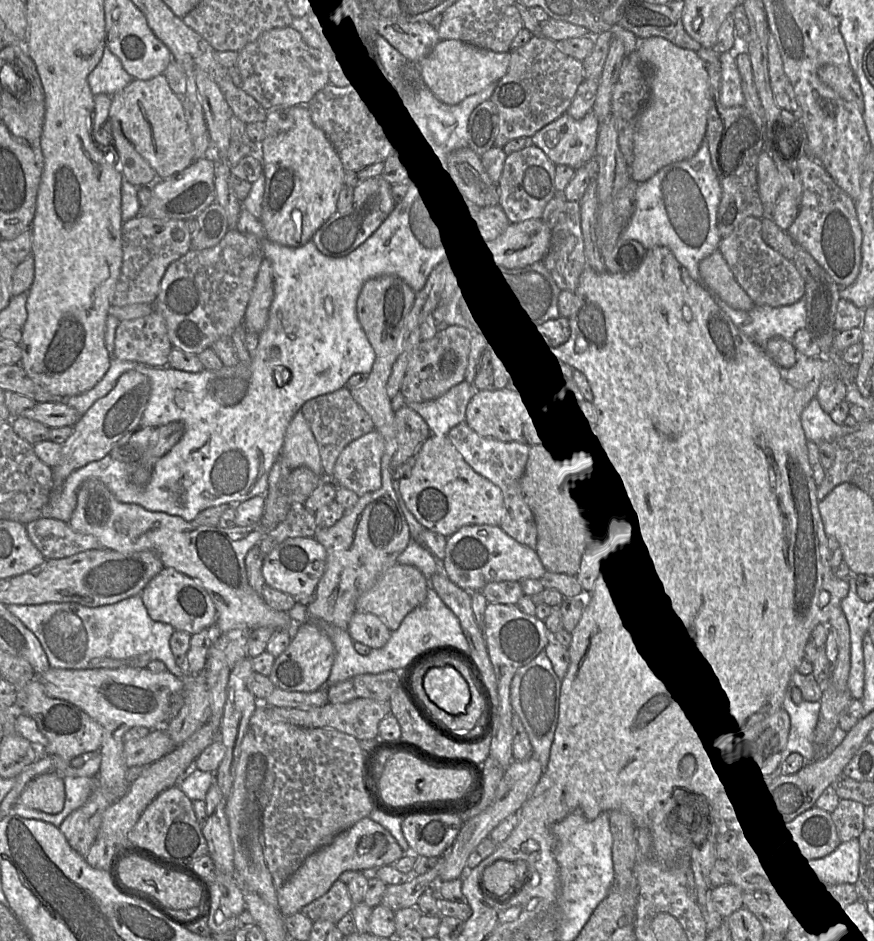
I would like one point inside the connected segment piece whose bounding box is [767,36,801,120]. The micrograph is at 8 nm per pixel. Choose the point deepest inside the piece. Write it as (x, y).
(782, 90)

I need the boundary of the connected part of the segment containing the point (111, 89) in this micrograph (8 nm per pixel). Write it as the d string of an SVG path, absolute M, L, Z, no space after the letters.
M107 46L97 66L88 75L88 84L93 95L114 95L127 86L133 77L122 66L121 61Z

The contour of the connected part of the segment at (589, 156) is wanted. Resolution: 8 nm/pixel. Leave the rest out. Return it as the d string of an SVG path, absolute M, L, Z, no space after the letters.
M593 111L581 119L574 119L566 112L537 131L530 142L540 148L556 166L565 165L578 170L595 158L598 126L599 122Z

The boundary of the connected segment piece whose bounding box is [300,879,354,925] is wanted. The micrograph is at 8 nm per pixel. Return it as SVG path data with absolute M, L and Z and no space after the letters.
M338 879L322 897L306 905L300 911L313 922L327 920L335 925L353 908L347 884Z

